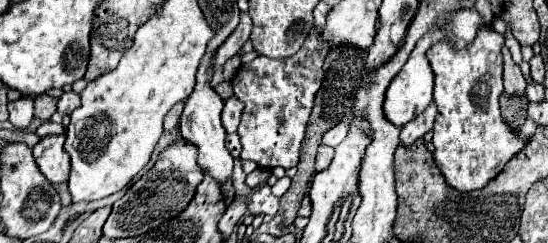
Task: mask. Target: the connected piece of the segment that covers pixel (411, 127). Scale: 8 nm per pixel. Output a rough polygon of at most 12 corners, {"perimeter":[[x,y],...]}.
{"perimeter":[[436,103],[402,127],[400,143],[414,145],[432,131]]}

